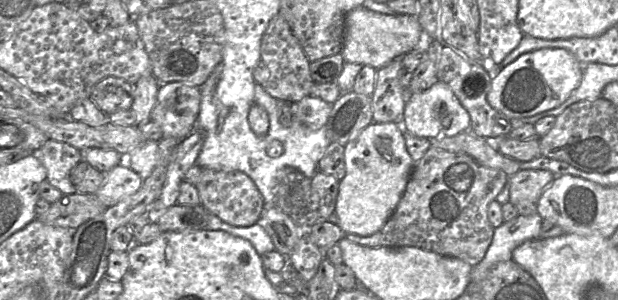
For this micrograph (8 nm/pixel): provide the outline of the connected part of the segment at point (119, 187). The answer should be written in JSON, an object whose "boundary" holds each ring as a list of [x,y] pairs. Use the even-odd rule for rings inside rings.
{"boundary":[[[126,162],[103,173],[103,184],[95,194],[107,208],[138,191],[144,181]]]}

